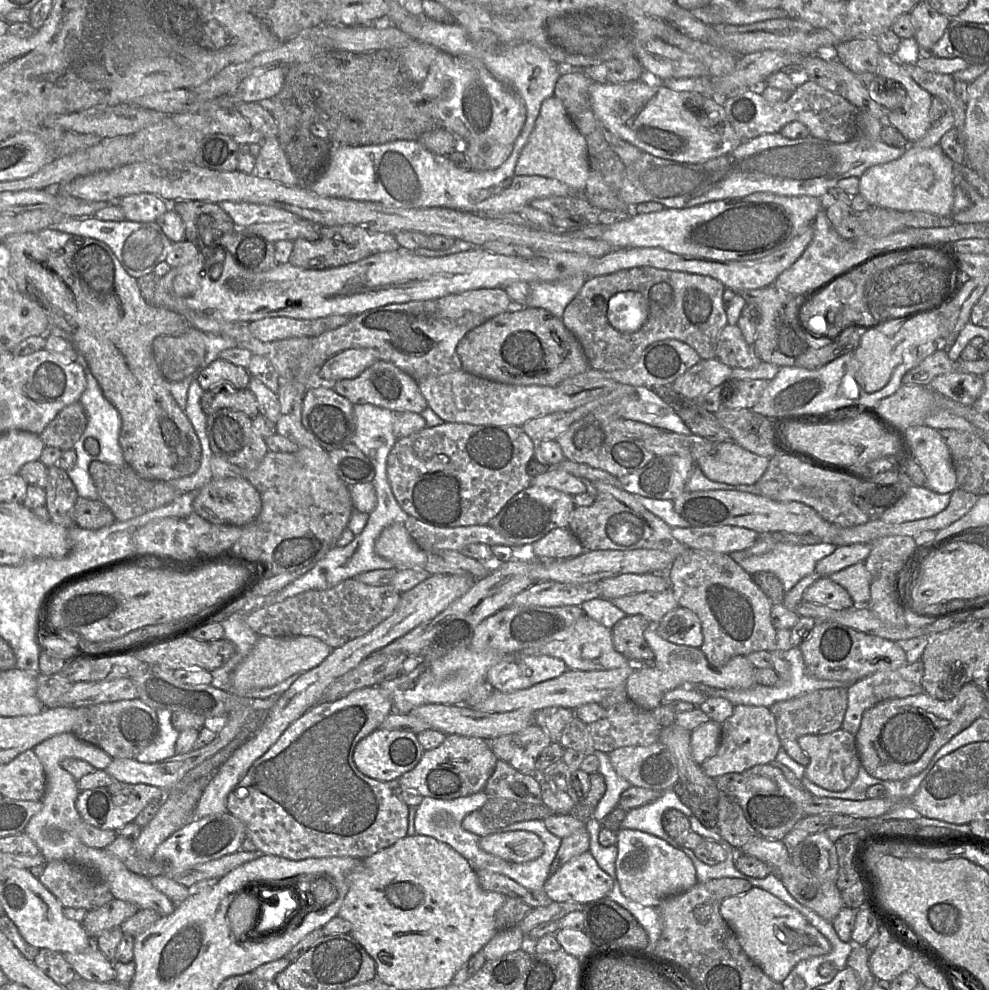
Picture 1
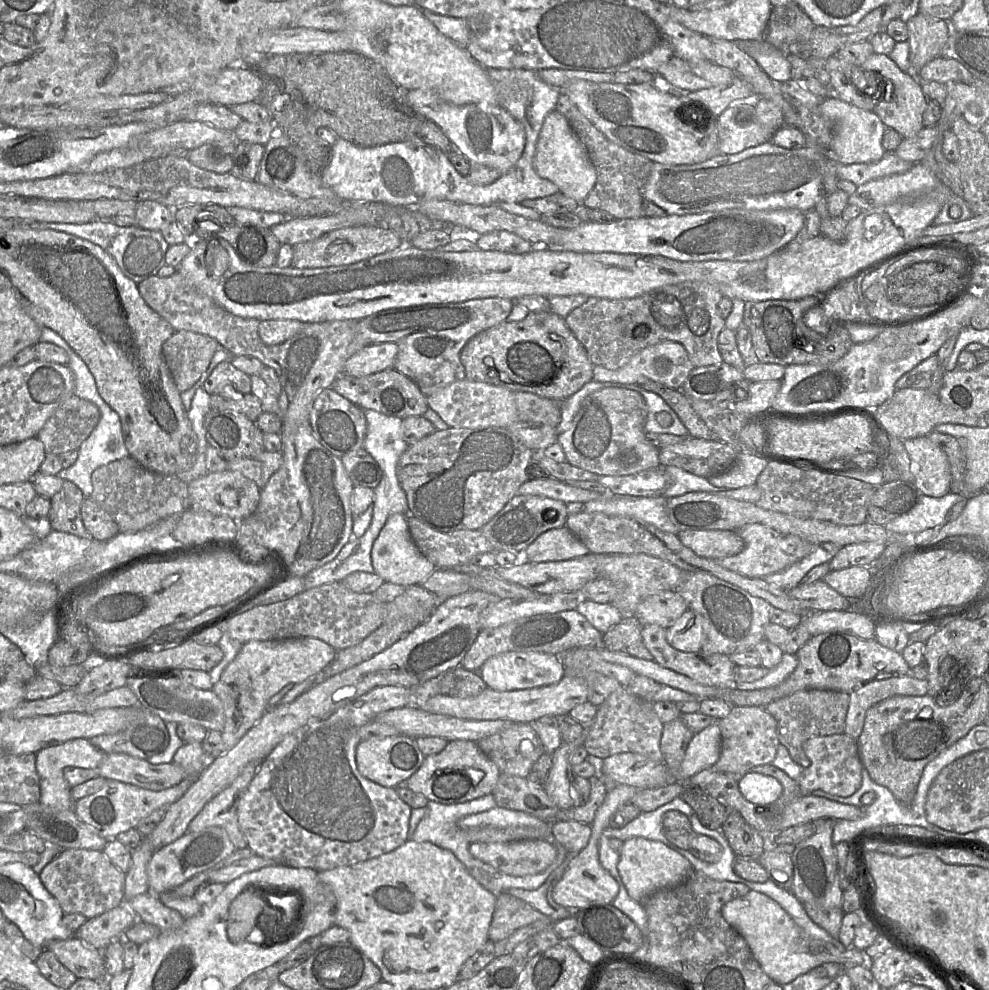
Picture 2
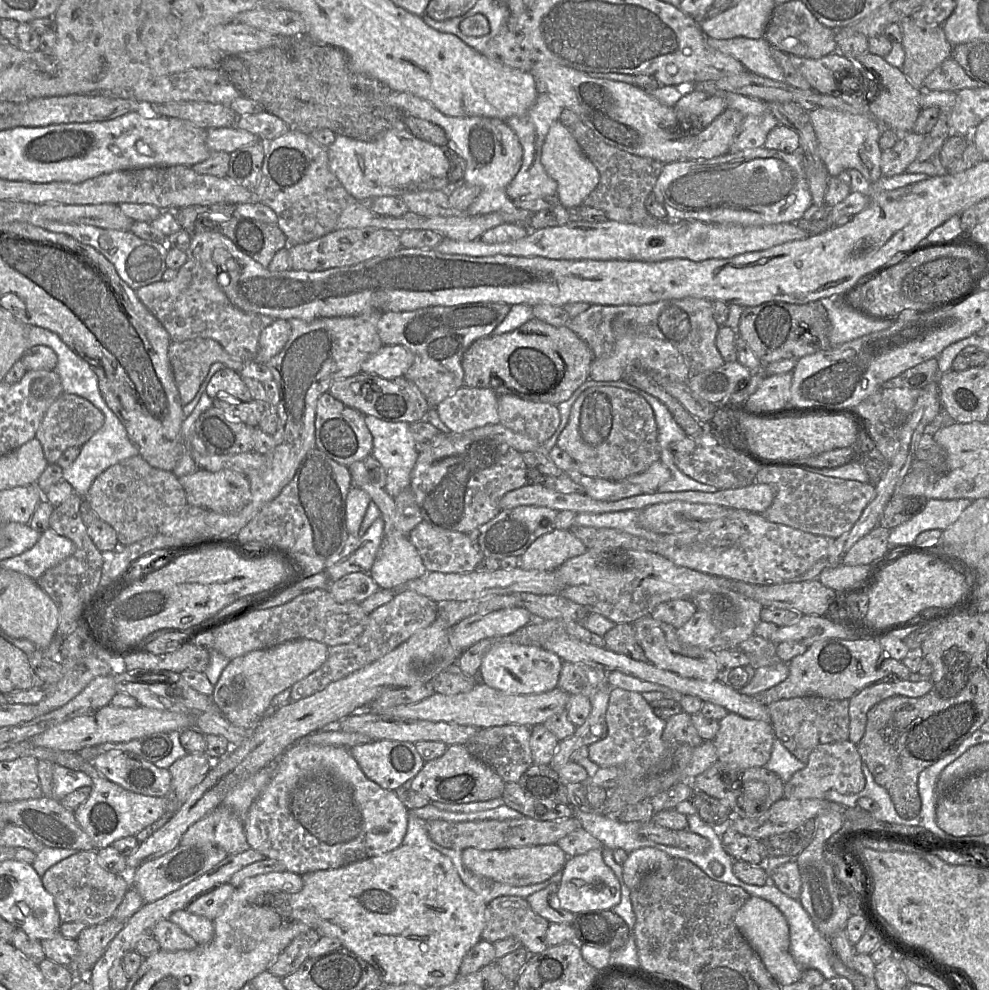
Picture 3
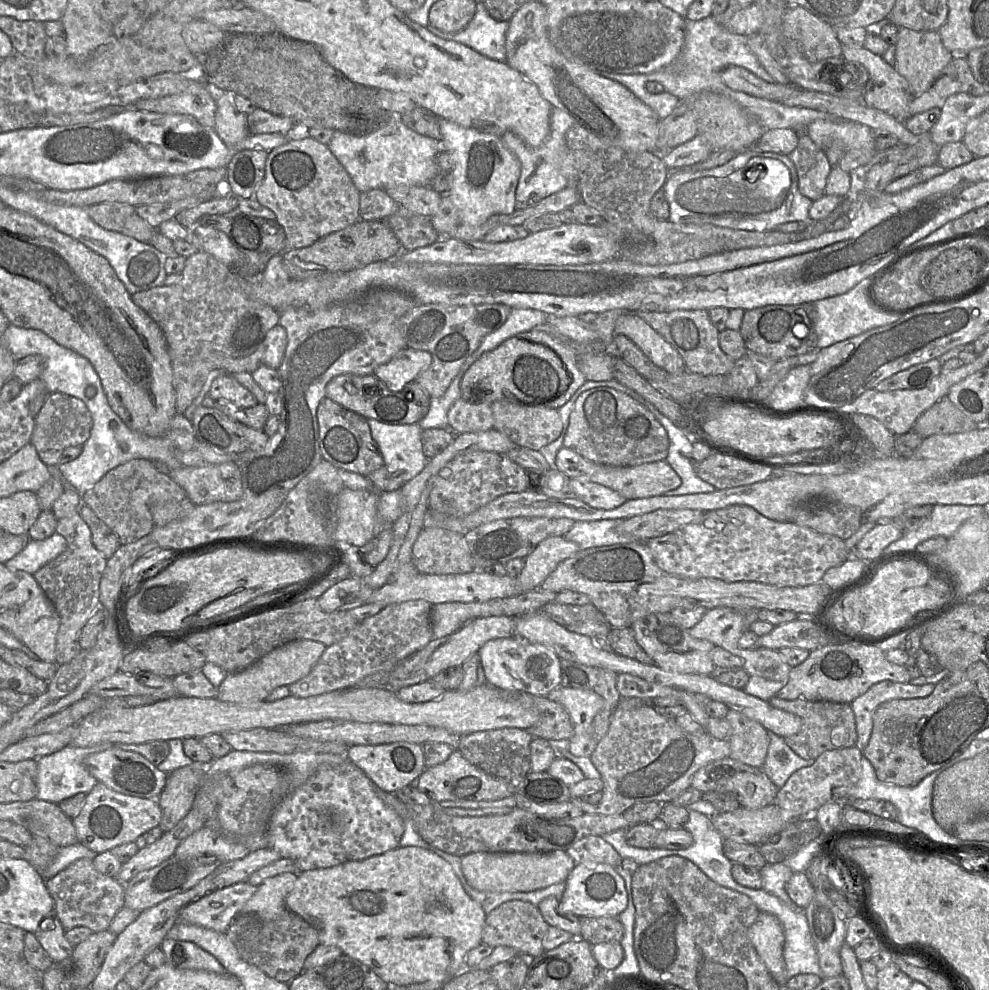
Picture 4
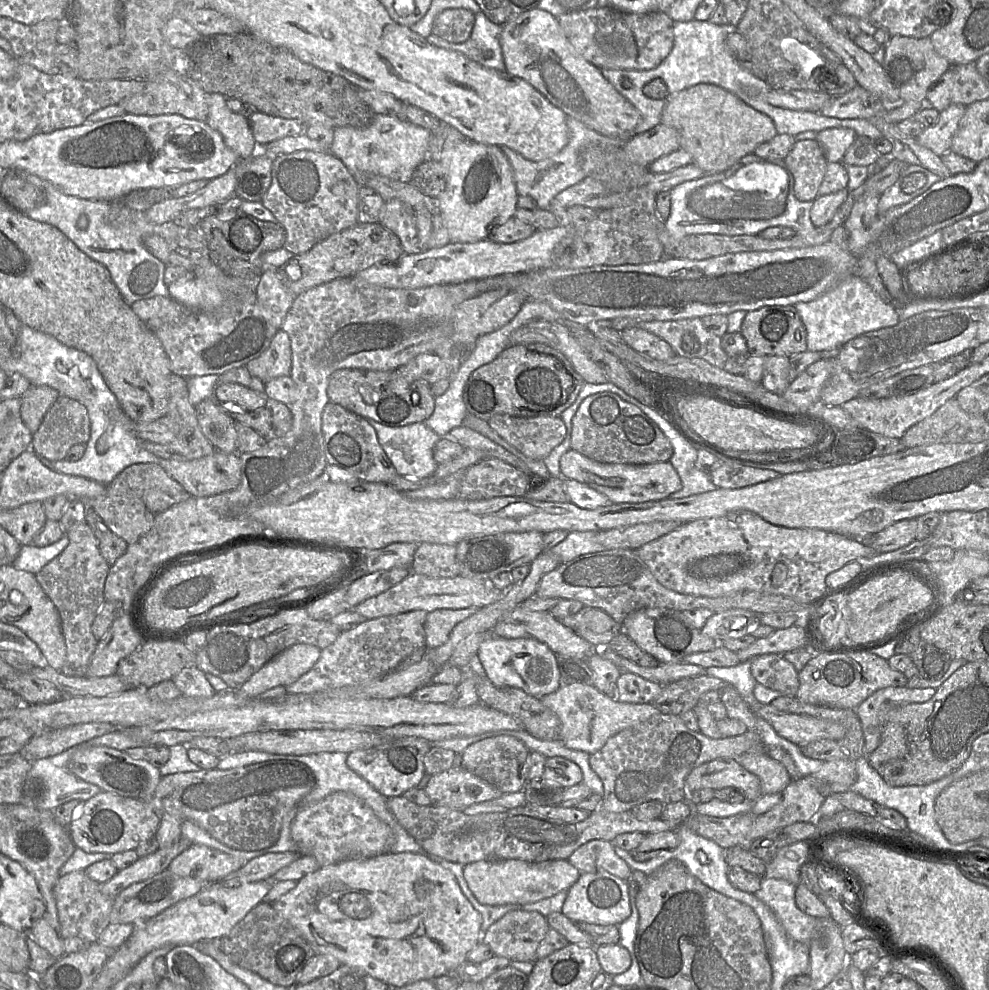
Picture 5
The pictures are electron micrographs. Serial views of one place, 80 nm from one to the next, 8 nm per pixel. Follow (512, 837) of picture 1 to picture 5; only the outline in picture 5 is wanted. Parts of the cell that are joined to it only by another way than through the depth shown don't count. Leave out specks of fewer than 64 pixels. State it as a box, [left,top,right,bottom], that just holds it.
[463,859,580,905]

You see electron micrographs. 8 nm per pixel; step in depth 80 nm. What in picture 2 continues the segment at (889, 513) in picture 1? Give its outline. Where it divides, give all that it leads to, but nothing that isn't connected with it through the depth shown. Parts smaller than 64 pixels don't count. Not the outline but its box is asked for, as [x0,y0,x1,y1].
[885,492,966,535]

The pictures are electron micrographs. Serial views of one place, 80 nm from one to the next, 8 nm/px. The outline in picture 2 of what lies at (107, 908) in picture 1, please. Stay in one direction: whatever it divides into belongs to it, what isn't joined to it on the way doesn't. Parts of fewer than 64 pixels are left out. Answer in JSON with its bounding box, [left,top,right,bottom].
[75,903,136,951]

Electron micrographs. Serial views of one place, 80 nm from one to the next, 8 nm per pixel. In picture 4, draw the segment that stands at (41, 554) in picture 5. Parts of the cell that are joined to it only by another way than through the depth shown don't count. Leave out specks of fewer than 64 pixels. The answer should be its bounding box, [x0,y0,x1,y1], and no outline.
[4,533,67,575]

